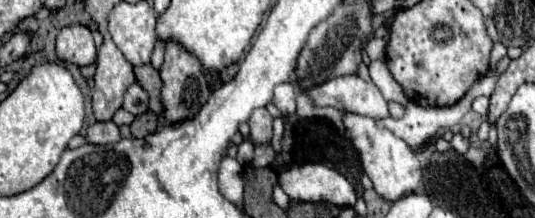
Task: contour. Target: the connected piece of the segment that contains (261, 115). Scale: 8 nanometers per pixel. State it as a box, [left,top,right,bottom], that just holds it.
[248,107,272,145]

